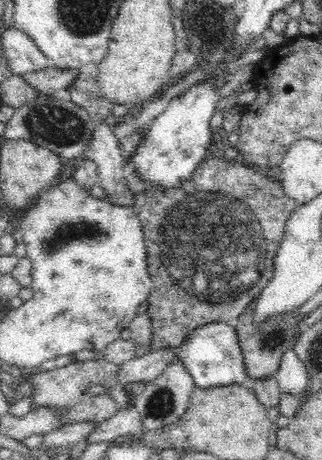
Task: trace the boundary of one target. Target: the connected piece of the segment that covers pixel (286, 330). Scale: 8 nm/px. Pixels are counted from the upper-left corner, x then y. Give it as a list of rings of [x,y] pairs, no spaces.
[[[248,308],[236,320],[230,319],[227,321],[227,324],[234,327],[234,330],[238,333],[247,375],[253,379],[274,377],[279,369],[284,351],[293,349],[297,338],[303,333],[305,329],[303,320],[306,316],[299,318],[298,308],[298,310],[288,312],[288,314],[272,316],[272,318],[264,320],[264,322],[253,322],[252,313],[253,309]]]

